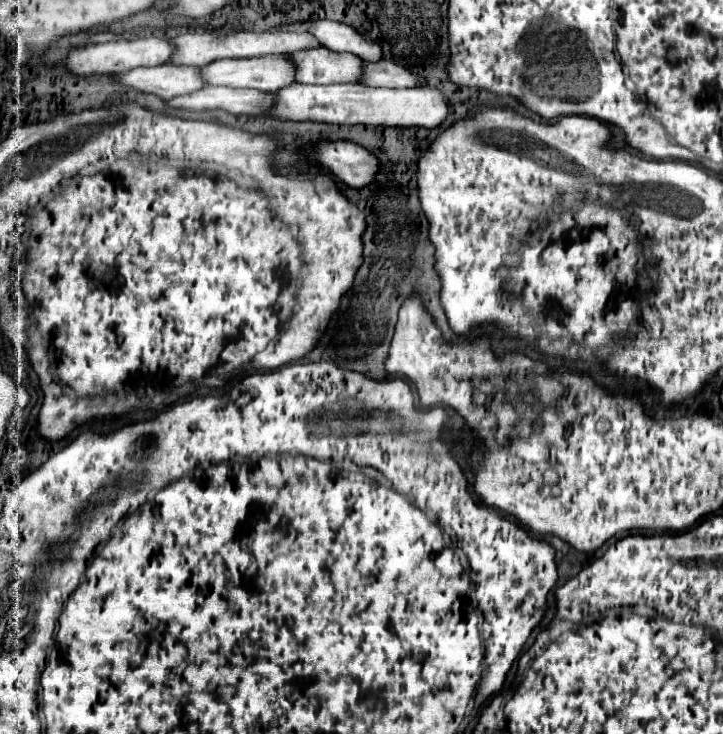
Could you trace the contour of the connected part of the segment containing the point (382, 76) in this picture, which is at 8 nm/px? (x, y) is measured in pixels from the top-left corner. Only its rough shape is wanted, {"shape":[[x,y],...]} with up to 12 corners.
{"shape":[[381,60],[365,64],[359,84],[415,88],[403,66]]}

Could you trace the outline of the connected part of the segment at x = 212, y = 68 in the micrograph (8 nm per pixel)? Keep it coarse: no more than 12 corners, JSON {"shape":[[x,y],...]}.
{"shape":[[277,56],[221,58],[201,66],[207,86],[265,92],[293,84]]}

